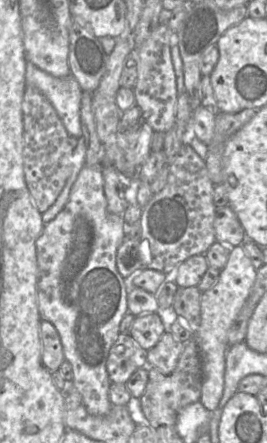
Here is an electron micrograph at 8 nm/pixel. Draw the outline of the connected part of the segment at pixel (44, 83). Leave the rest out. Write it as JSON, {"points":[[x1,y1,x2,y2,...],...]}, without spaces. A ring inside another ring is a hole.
{"points":[[26,61,26,85,35,87,50,101,69,135,75,138,82,136,80,106,83,91,71,73,65,77,54,77]]}

